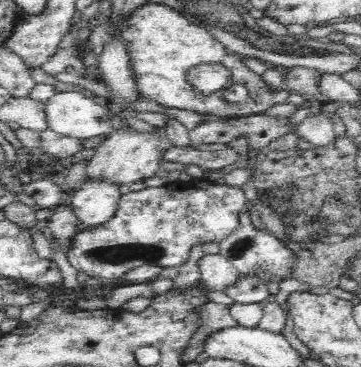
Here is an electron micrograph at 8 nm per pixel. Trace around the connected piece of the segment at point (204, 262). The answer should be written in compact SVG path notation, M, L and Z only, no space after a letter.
M205 255L199 261L200 280L205 282L209 291L225 291L240 281L241 273L235 267L233 261L224 255Z

